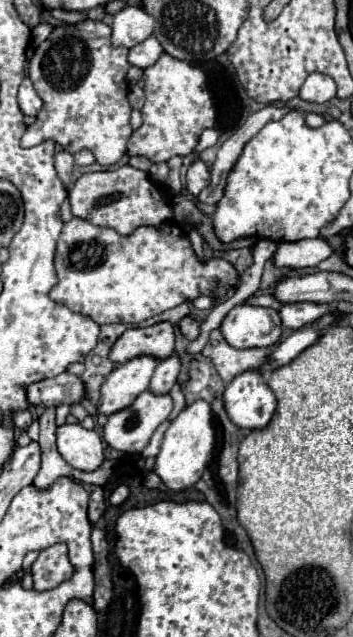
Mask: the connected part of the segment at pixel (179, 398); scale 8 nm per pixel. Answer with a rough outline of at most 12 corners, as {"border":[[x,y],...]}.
{"border":[[175,382],[171,388],[175,408],[171,412],[171,418],[185,408],[185,394],[181,390],[181,384]]}

